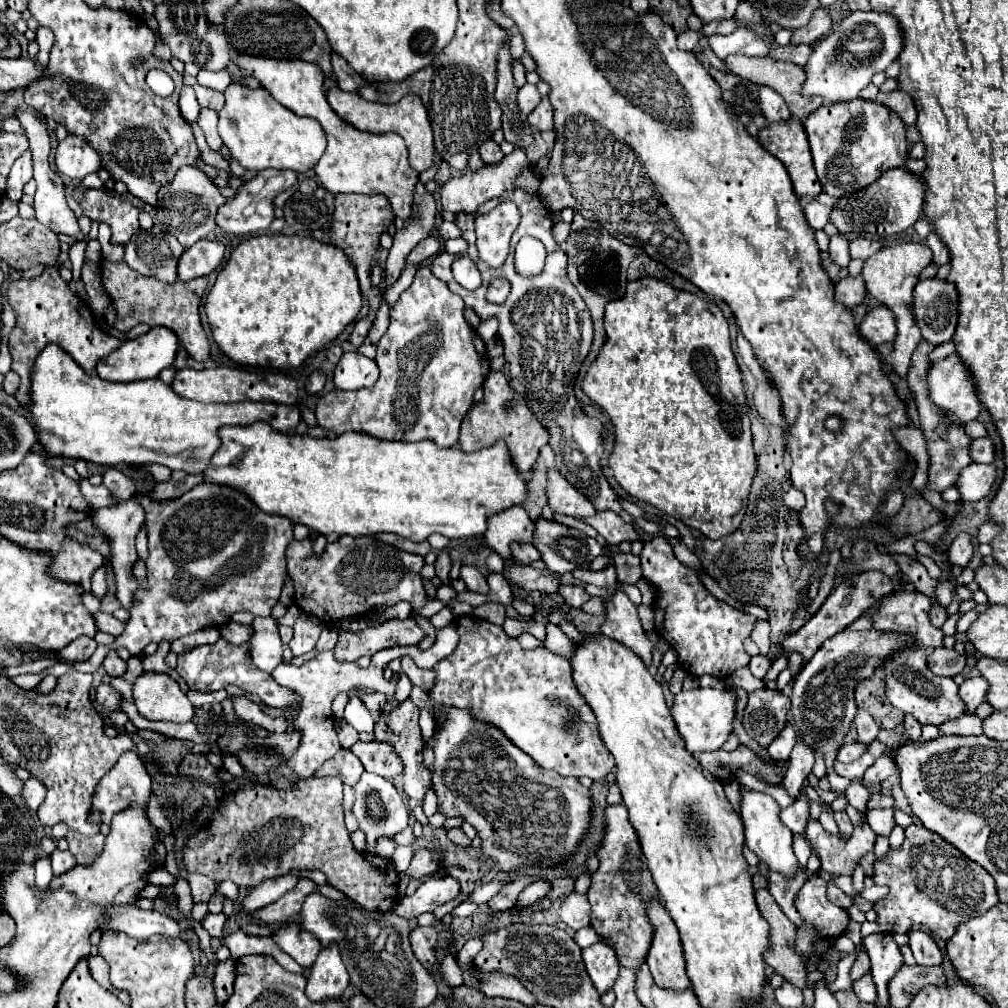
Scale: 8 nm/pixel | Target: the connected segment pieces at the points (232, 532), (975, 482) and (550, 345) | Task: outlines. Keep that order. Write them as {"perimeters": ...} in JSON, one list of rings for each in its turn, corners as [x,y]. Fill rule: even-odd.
{"perimeters":[[[[209,483],[195,485],[177,499],[153,503],[147,497],[141,497],[139,503],[145,509],[149,537],[149,557],[145,561],[147,591],[139,589],[135,593],[131,619],[125,625],[125,633],[119,635],[111,645],[113,649],[127,647],[131,655],[137,655],[147,643],[159,643],[165,639],[175,641],[205,627],[221,627],[225,619],[237,611],[251,611],[253,615],[261,617],[271,615],[271,609],[279,601],[287,577],[285,549],[293,541],[293,523],[289,519],[267,515],[249,499],[245,499],[243,493]]],[[[983,463],[967,465],[961,471],[959,481],[957,481],[957,487],[961,491],[961,499],[965,503],[983,499],[991,491],[991,487],[995,483],[995,477],[997,477],[995,465],[983,465]]],[[[513,189],[497,199],[483,203],[477,209],[477,213],[487,213],[491,207],[497,207],[503,201],[513,201],[517,205],[517,209],[521,211],[521,221],[519,221],[517,231],[511,237],[511,251],[507,255],[507,261],[499,269],[485,267],[485,263],[481,263],[479,255],[475,253],[475,225],[473,225],[475,213],[459,213],[455,219],[455,225],[461,229],[461,237],[469,245],[465,255],[469,255],[477,263],[481,277],[483,277],[483,285],[477,291],[467,291],[453,279],[451,263],[453,263],[455,255],[449,255],[445,251],[437,253],[431,259],[429,269],[433,271],[435,277],[445,281],[449,285],[449,289],[453,293],[457,293],[467,305],[473,305],[473,309],[481,321],[485,321],[489,317],[499,319],[497,337],[503,343],[505,359],[507,359],[507,365],[511,371],[511,387],[527,401],[527,407],[537,415],[537,419],[551,433],[549,445],[555,451],[555,467],[561,471],[561,475],[565,479],[569,479],[569,483],[573,483],[573,487],[577,487],[595,505],[597,511],[611,509],[617,515],[621,515],[621,519],[625,523],[633,523],[633,517],[621,507],[613,487],[609,485],[609,481],[605,479],[605,475],[601,471],[601,455],[603,455],[601,421],[593,419],[581,411],[581,403],[577,401],[575,391],[573,391],[575,377],[577,377],[585,357],[589,355],[589,349],[593,343],[593,319],[589,315],[589,309],[587,309],[585,301],[581,299],[581,295],[577,293],[575,285],[567,279],[567,255],[563,253],[563,249],[555,243],[555,239],[551,235],[553,221],[551,221],[549,211],[545,211],[541,199],[535,193],[531,195],[523,189]],[[523,235],[531,235],[531,237],[539,239],[547,249],[545,269],[541,275],[537,275],[533,279],[523,279],[513,269],[515,245],[519,243],[519,239]],[[489,277],[507,277],[509,279],[511,293],[505,303],[497,305],[497,303],[489,303],[485,299],[485,291],[489,287]]]]}

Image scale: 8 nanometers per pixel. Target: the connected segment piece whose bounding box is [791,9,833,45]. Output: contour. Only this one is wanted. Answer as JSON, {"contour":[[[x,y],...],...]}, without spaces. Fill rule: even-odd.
{"contour":[[[817,9],[811,17],[811,21],[801,27],[801,29],[795,29],[793,35],[791,35],[791,45],[811,45],[811,43],[817,43],[821,41],[825,35],[829,35],[831,31],[831,17],[825,9]]]}

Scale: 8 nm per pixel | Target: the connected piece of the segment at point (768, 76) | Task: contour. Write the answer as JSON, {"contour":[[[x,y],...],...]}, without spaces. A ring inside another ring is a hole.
{"contour":[[[731,55],[725,59],[725,63],[729,65],[733,75],[739,75],[739,77],[745,77],[745,79],[757,83],[757,85],[769,85],[771,89],[775,89],[785,99],[791,115],[801,121],[805,121],[809,117],[809,113],[813,113],[821,105],[821,99],[817,99],[817,97],[809,99],[809,97],[801,95],[801,83],[805,83],[805,71],[803,71],[803,67],[799,67],[795,63],[777,61],[771,57],[747,57],[747,55]]]}

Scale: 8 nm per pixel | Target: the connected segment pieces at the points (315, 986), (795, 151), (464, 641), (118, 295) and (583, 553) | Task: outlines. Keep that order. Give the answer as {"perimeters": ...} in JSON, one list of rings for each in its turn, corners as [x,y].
{"perimeters":[[[[337,945],[323,949],[311,967],[311,975],[307,979],[307,989],[305,989],[307,997],[313,1003],[323,1003],[339,997],[347,985],[349,985],[349,975],[341,961]]],[[[791,117],[785,123],[769,123],[769,127],[759,131],[757,139],[773,157],[777,157],[787,167],[797,197],[815,197],[821,193],[821,183],[815,175],[809,141],[801,121]]],[[[465,615],[465,619],[455,619],[455,629],[459,633],[459,643],[455,651],[443,657],[435,667],[435,683],[429,689],[429,697],[435,709],[437,723],[445,723],[451,707],[469,709],[475,721],[489,723],[497,727],[513,745],[531,755],[543,769],[555,771],[561,777],[589,777],[599,781],[607,777],[615,768],[613,756],[603,744],[596,727],[596,719],[585,699],[575,687],[571,661],[553,655],[543,643],[533,651],[519,645],[515,637],[509,637],[503,627],[497,627],[475,615]]],[[[101,261],[101,281],[103,281],[105,293],[111,297],[111,303],[117,311],[119,319],[115,321],[113,327],[119,333],[127,333],[139,323],[147,323],[149,327],[163,325],[163,327],[169,327],[177,335],[179,343],[187,349],[187,353],[195,361],[205,361],[209,357],[209,341],[199,319],[199,303],[207,289],[207,277],[163,283],[155,277],[139,275],[137,271],[129,269],[125,261],[119,261],[119,263]]],[[[539,517],[535,521],[533,545],[541,551],[541,559],[547,567],[559,575],[571,573],[577,567],[587,567],[595,557],[593,549],[603,553],[603,545],[587,537],[583,531],[561,525],[557,521],[547,521]]]]}

